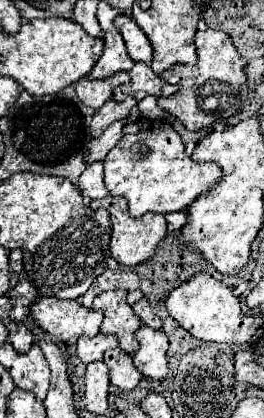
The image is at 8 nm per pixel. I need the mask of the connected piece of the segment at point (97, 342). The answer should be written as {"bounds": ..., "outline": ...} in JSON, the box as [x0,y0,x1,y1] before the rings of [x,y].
{"bounds":[76,333,118,363],"outline":[[[98,333],[96,337],[80,337],[76,343],[76,355],[82,363],[94,363],[94,361],[102,361],[102,355],[106,349],[114,349],[118,347],[118,341],[114,341],[114,337],[104,337],[102,333]]]}

